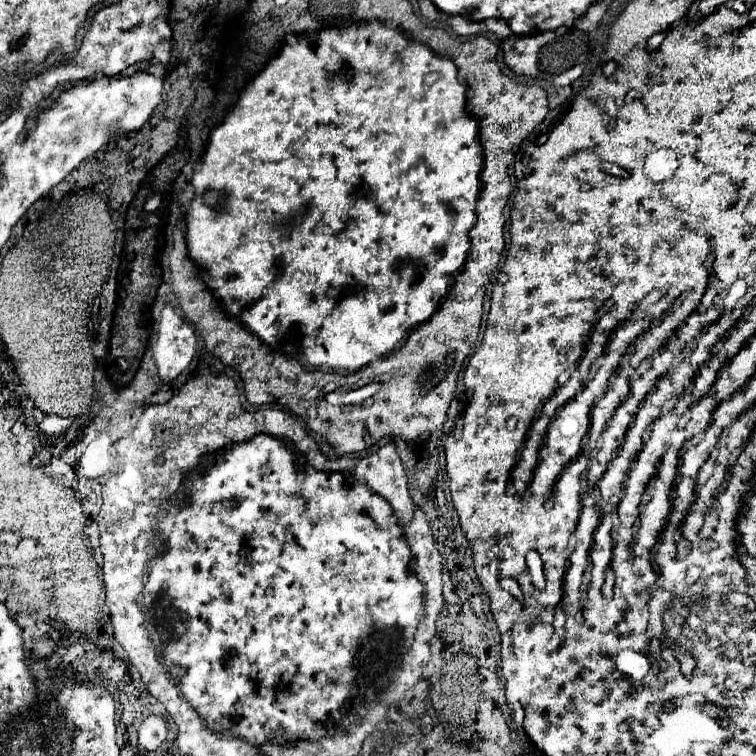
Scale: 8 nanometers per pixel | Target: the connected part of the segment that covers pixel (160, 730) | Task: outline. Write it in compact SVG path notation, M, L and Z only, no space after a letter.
M148 716L138 730L138 740L146 750L156 750L166 740L166 734L168 734L168 726L164 718Z

